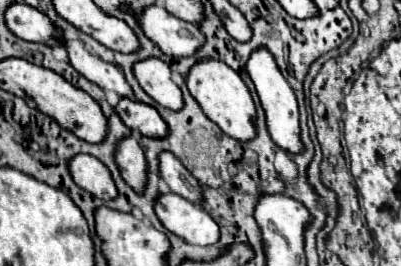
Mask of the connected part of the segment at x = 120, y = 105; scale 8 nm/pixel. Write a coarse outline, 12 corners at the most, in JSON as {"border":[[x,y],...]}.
{"border":[[119,98],[115,112],[127,128],[161,138],[167,124],[149,104]]}

